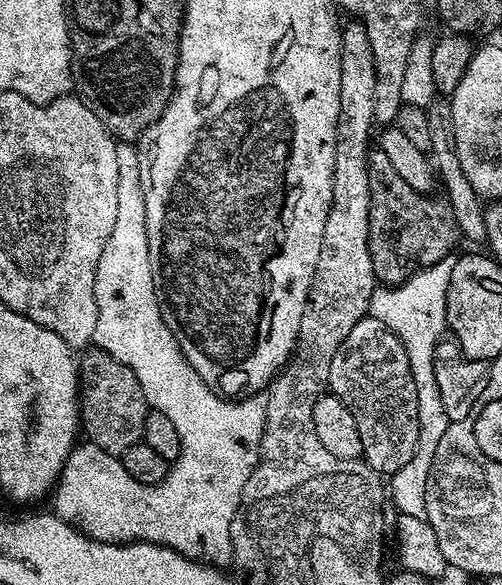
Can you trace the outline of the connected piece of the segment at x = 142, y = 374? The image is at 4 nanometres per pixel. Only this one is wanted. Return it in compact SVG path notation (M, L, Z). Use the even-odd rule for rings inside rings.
M132 143L117 144L116 151L118 216L106 247L102 247L98 275L94 275L98 323L92 341L95 348L114 355L118 363L134 371L149 410L166 415L178 427L182 447L162 483L140 485L130 479L123 463L108 465L110 455L106 451L91 443L77 444L54 486L51 508L57 517L96 541L149 541L209 565L224 567L232 561L230 523L234 523L242 491L260 461L268 398L221 397L182 355L170 327L166 327L166 319L162 319L154 287L138 151Z

